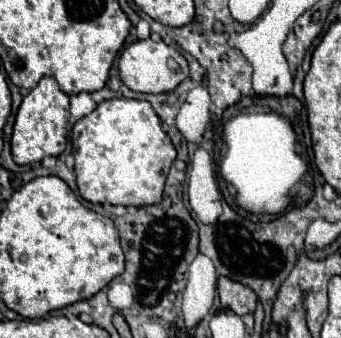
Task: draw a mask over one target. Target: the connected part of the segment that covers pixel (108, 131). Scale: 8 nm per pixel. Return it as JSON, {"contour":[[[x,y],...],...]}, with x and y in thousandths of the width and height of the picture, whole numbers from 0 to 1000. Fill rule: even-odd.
{"contour":[[[384,290],[296,302],[267,337],[214,367],[208,426],[243,592],[355,609],[443,609],[472,598],[490,509],[519,467],[519,444],[437,302]]]}

